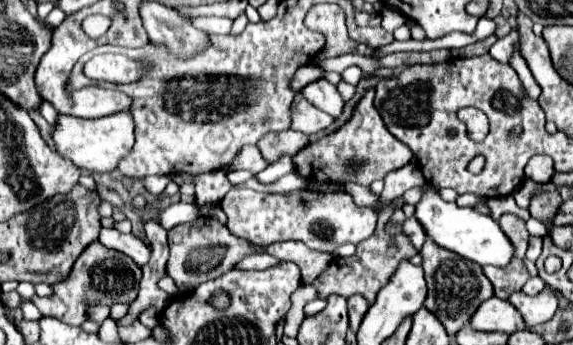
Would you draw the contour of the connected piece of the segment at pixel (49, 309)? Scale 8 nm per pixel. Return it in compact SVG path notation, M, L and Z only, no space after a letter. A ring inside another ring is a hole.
M94 241L76 259L70 275L62 283L56 283L56 289L50 297L34 297L32 301L44 317L56 317L68 325L82 325L88 319L88 309L98 303L112 307L112 303L134 301L138 295L140 277L142 271L130 257L106 249L100 241Z

